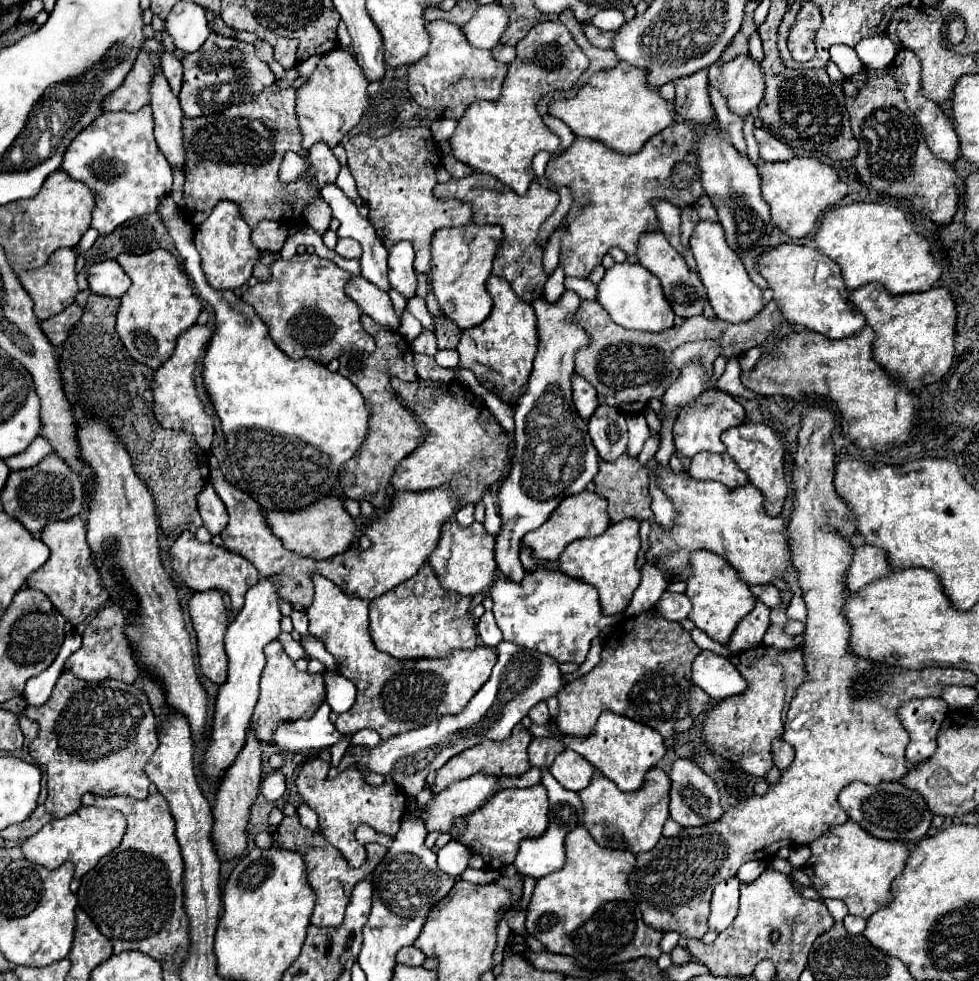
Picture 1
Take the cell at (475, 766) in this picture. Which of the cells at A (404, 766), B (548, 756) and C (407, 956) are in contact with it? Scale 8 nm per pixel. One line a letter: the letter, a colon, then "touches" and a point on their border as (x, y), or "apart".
A: touches (478, 744)
B: touches (527, 752)
C: apart

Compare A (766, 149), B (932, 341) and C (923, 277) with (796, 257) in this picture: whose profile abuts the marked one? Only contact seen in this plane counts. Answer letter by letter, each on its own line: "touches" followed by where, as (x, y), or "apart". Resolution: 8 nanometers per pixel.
A: apart
B: touches (856, 309)
C: touches (833, 262)

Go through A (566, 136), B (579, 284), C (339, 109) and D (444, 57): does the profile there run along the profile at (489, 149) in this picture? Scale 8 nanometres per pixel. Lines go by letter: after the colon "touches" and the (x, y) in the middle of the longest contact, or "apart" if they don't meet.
A: touches (554, 133)
B: apart
C: apart
D: touches (485, 99)

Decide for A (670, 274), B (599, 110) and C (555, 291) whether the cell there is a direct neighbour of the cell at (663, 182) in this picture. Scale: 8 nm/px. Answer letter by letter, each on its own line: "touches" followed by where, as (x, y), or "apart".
A: touches (642, 234)
B: touches (620, 152)
C: touches (562, 269)

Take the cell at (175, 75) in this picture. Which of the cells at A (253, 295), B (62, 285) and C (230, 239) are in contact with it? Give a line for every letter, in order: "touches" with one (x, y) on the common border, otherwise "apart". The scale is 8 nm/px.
A: apart
B: apart
C: apart

